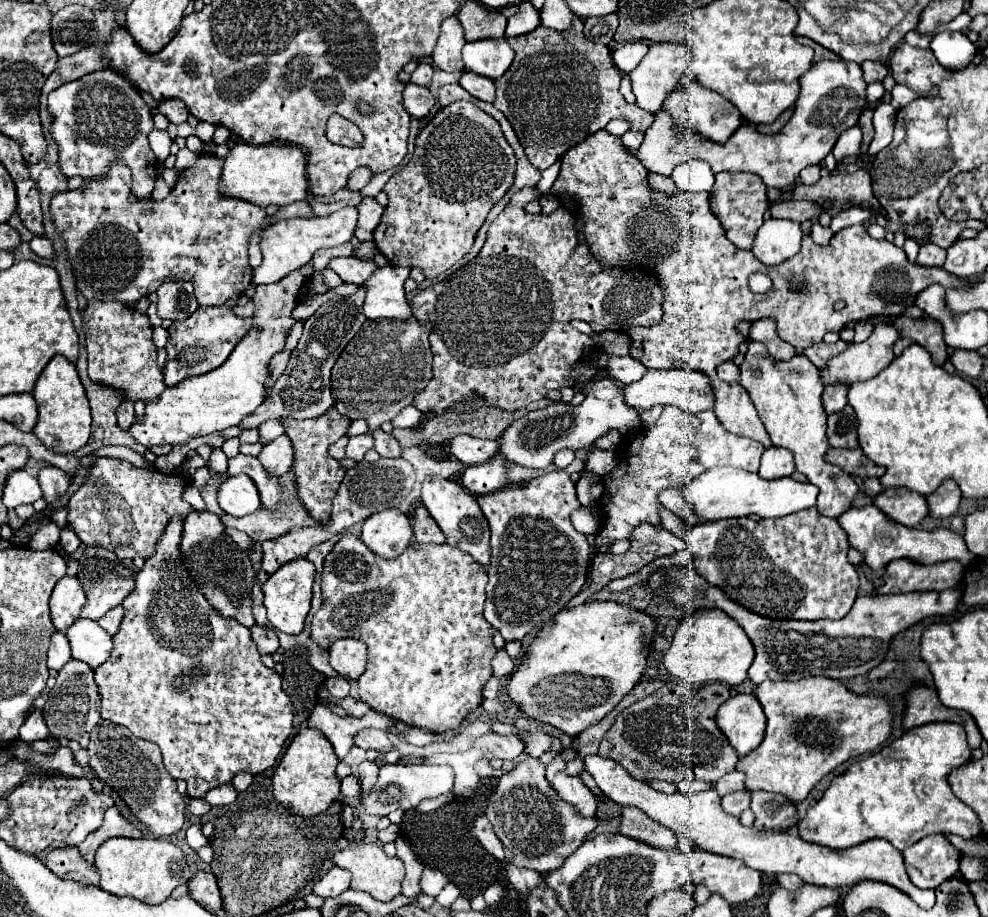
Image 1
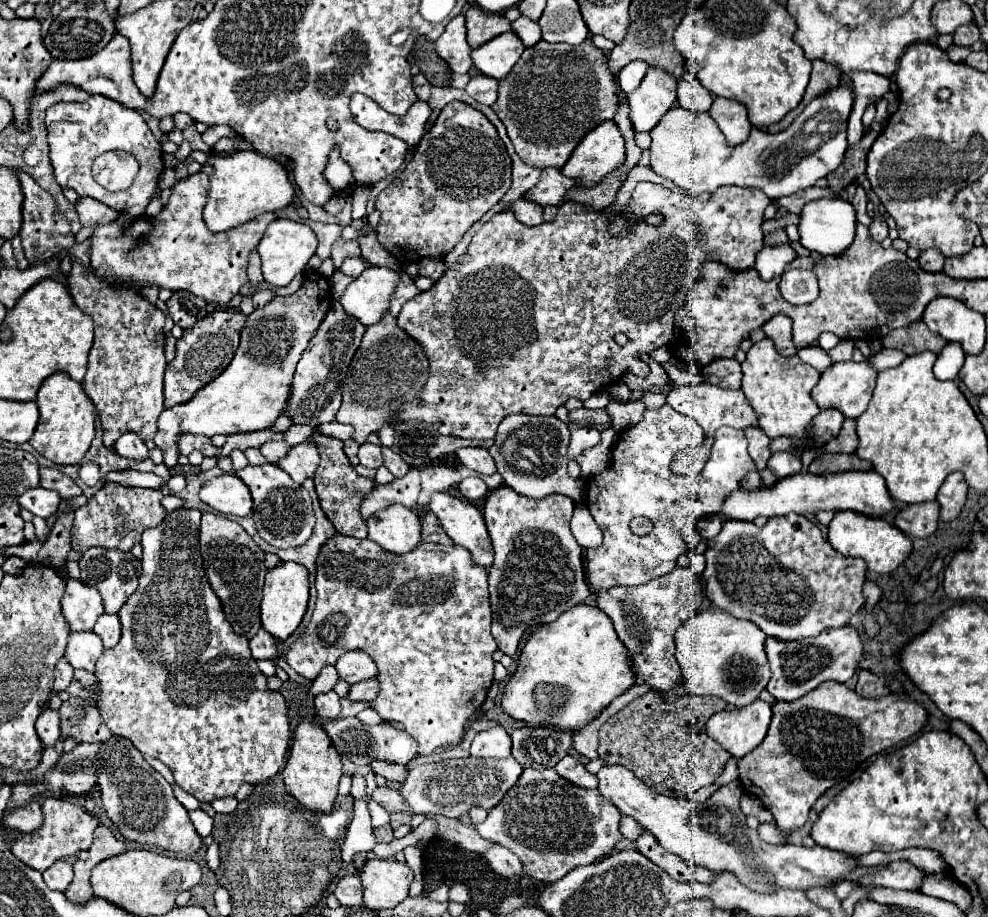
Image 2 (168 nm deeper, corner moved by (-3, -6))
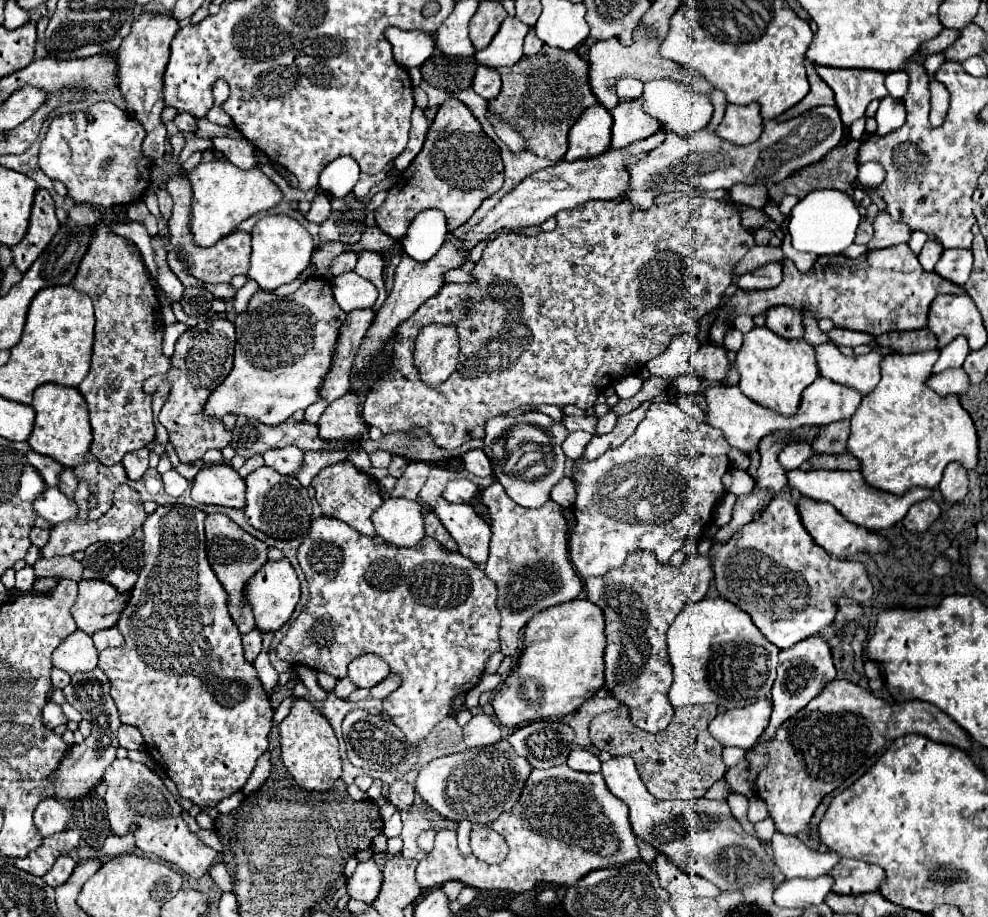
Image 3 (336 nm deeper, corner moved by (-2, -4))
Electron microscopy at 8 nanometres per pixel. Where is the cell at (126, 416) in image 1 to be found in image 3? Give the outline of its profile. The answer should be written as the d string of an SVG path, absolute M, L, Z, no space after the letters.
M140 448L140 450L124 456L122 466L124 466L130 480L140 480L142 474L148 470L148 454L150 454L148 448Z

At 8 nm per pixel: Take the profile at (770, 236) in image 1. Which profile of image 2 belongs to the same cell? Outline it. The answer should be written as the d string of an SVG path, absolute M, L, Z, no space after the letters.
M789 242L777 246L763 246L757 254L755 270L763 280L773 280L783 274L785 266L797 258L797 252L791 248Z

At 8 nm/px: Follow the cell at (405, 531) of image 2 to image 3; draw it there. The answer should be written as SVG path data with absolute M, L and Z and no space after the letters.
M388 498L372 514L376 534L394 546L416 546L424 538L422 508L414 500Z

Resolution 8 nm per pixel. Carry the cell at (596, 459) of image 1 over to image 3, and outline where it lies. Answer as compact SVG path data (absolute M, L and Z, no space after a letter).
M578 430L578 432L570 432L570 434L568 434L568 438L566 438L566 440L564 440L564 444L562 444L564 454L566 454L568 458L572 458L572 460L582 458L584 448L586 448L586 444L590 442L590 438L592 438L592 434L582 432L582 430Z

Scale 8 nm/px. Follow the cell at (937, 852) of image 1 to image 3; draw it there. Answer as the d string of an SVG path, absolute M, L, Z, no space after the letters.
M842 858L840 864L832 868L830 874L834 878L832 892L840 892L840 894L876 892L884 882L884 872L878 866L854 858Z

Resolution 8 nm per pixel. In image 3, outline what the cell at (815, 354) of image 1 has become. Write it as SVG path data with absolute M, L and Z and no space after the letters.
M832 328L832 332L828 332L828 338L836 344L842 344L842 346L860 346L860 344L870 344L874 340L872 334L866 334L866 332L852 332L852 330L846 330L846 328Z

